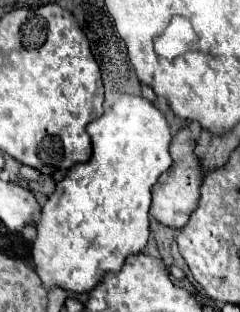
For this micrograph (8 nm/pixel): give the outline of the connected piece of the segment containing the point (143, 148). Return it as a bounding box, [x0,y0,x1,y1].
[32,95,170,293]

